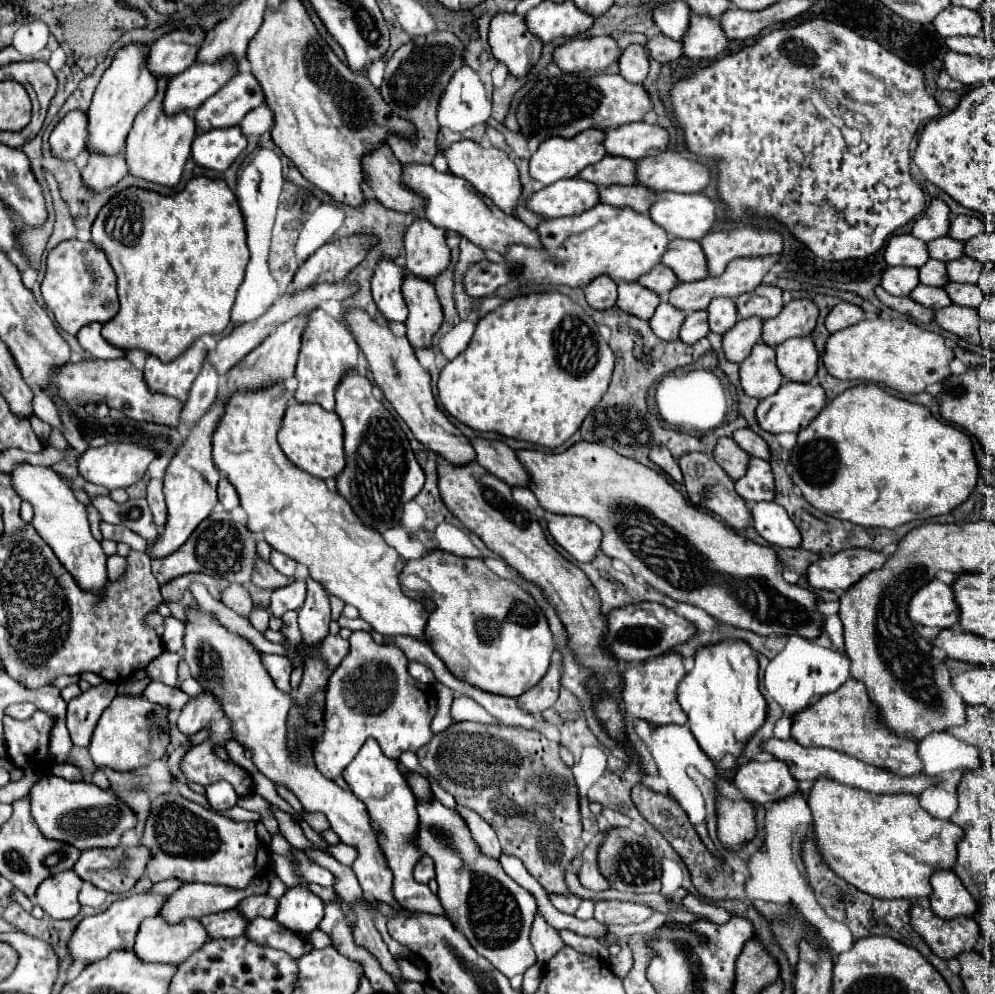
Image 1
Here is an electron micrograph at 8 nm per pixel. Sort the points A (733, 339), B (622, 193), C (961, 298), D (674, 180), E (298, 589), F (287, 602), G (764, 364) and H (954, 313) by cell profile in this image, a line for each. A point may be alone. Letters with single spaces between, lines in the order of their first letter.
A
B
C
D
E F
G
H

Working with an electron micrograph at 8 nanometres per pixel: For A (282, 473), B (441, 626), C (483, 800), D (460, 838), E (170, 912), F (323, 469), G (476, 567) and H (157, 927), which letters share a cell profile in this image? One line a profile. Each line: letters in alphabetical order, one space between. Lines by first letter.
A
B G
C
D
E
F
H

